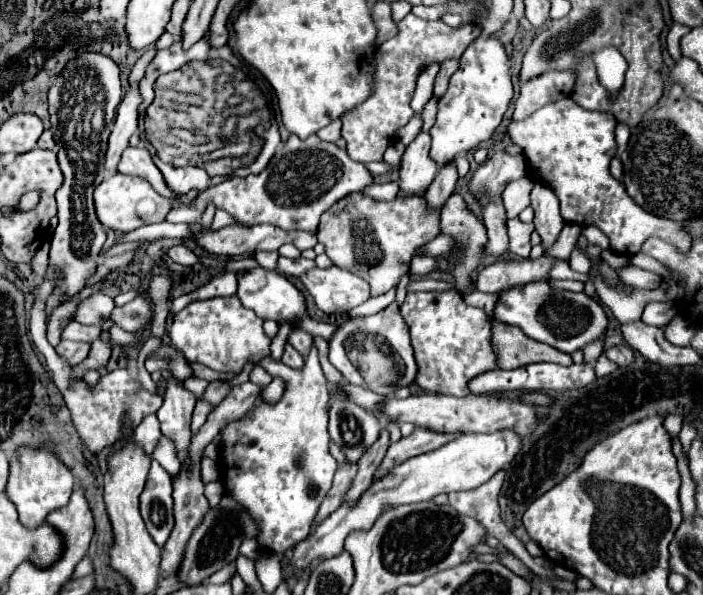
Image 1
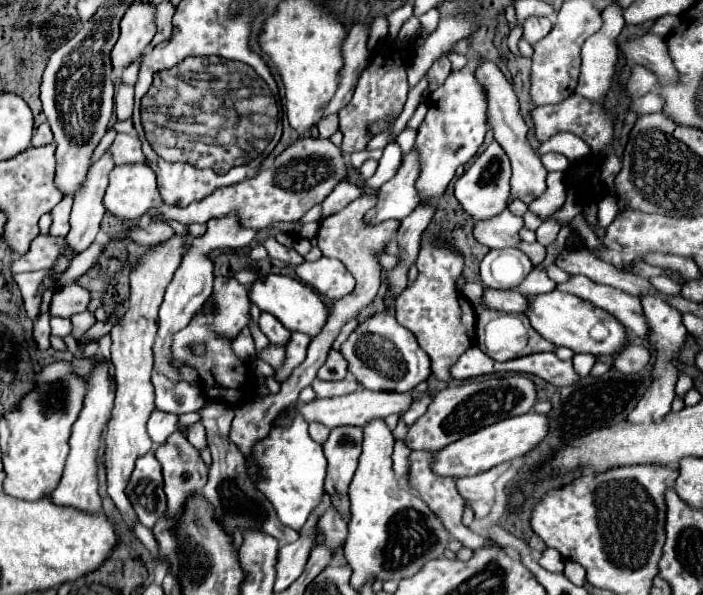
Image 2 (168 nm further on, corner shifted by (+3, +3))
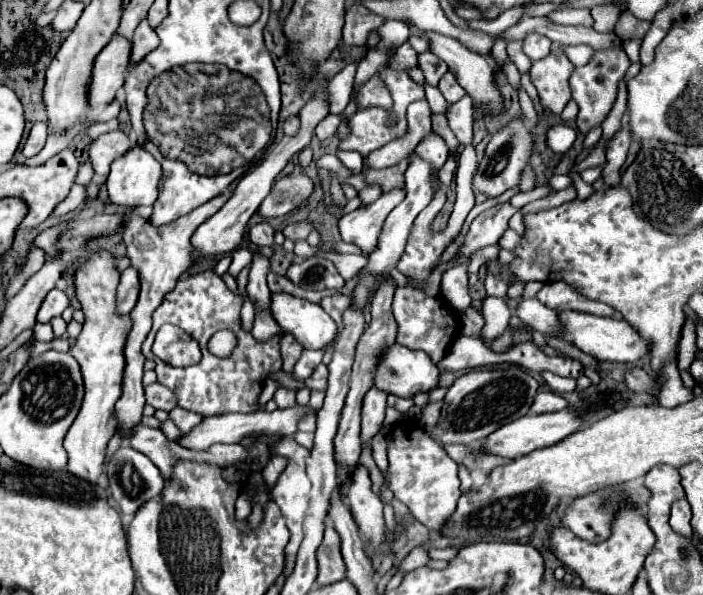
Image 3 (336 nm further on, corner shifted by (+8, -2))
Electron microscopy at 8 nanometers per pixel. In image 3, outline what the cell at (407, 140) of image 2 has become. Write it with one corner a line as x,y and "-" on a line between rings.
374,185
374,187
364,187
360,193
358,193
358,197
360,197
360,207
366,207
368,203
374,203
374,199
378,197
378,195
382,195
382,189
378,187
378,185

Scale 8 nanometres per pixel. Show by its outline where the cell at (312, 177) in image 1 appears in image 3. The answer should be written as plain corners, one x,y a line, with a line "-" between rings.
294,169
288,177
276,179
270,195
262,201
258,213
262,219
284,217
300,207
312,193
312,189
314,183
302,173
302,169

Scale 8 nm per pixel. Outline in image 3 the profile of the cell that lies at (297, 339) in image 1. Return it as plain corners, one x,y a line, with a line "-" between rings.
284,335
280,341
280,353
282,359
284,359
282,371
292,375
294,373
294,365
298,361
298,355
302,353
302,345
292,335

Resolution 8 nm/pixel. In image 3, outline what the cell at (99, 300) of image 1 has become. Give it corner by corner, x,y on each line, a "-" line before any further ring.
54,289
50,291
50,295
46,295
40,311
38,311
38,321
40,323
48,323
52,317
62,315
62,311
68,307
68,297
64,291

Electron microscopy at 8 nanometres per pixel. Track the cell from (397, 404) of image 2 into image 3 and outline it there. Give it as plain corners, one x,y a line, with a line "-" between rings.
296,405
292,409
276,409
274,413
266,413
266,411
256,411
256,413
226,413
226,415
214,415
214,417
206,417
202,419
200,427
194,427
194,431
188,431
184,433
182,437
178,437
178,445
186,447
186,449
194,449
194,451
202,451
202,449
208,449
210,445
214,443
240,443
244,437
250,437
250,435
294,435
294,429
296,429
296,423
298,419
310,411
310,407
302,407
302,405

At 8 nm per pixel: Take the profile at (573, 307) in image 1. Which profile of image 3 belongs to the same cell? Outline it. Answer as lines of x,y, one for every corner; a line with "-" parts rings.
562,311
560,313
562,323
566,325
564,329
564,341
576,345
584,353
594,355
598,361
622,361
622,363
636,363
644,355
650,353
650,343
630,327
622,317
596,317
596,315
586,315
586,313
576,313
576,311

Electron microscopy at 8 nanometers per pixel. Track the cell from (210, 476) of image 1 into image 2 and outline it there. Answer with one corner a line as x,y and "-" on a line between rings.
191,424
191,426
179,426
181,430
185,428
185,430
189,430
189,442
201,452
201,450
205,450
207,448
207,436
205,436
205,428
203,428
203,424

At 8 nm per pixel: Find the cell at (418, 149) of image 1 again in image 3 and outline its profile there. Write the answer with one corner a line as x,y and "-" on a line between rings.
392,189
384,195
380,195
366,209
356,209
356,211
344,215
338,223
342,241
354,243
356,247
360,247
362,255
368,257
378,243
378,235
382,231
382,225
384,225
388,213
404,199
404,195
406,193
402,189

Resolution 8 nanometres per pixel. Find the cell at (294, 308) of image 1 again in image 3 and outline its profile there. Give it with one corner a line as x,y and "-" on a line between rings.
276,293
270,309
280,329
294,335
304,349
326,349
336,339
338,325
318,303

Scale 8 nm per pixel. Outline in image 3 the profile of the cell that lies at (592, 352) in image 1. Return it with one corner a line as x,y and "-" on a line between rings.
542,371
540,373
544,377
544,381
548,383
548,387
556,393
570,393
576,389
576,379
568,379
568,377
560,377
560,375
554,375
550,371

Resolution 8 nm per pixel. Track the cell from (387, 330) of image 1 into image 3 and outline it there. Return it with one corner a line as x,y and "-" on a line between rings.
394,343
376,369
374,385
392,395
412,399
416,393
432,391
438,385
438,377
440,371
426,353

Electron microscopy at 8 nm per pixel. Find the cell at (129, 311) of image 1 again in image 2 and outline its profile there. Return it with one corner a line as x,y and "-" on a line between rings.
87,310
87,312
81,312
81,314
73,316
71,322
73,322
73,338
81,338
81,334
97,322
97,318
95,318
93,312

